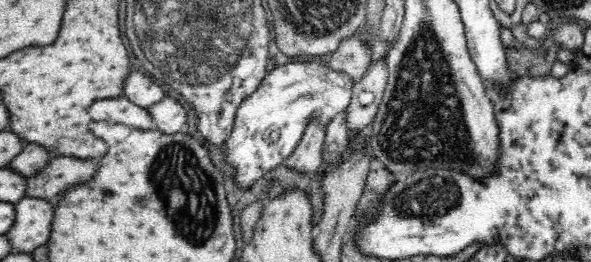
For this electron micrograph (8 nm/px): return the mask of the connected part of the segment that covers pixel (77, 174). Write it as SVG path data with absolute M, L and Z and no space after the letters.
M54 155L48 166L34 176L26 176L24 193L28 197L56 200L66 190L88 182L98 170L98 160Z

